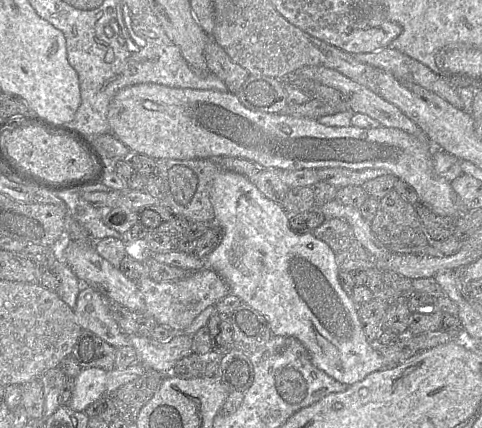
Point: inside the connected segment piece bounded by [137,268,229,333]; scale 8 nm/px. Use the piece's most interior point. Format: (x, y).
(175, 305)

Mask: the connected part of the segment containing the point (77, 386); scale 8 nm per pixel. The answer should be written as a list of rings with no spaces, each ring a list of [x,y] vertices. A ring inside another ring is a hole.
[[[101,368],[82,369],[74,379],[69,407],[83,412],[91,403],[106,393],[107,371]]]

